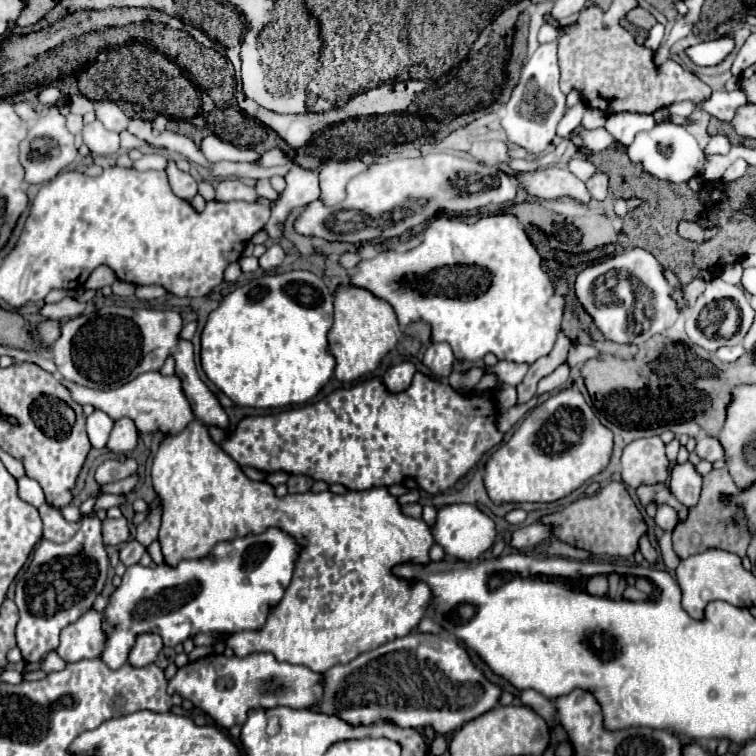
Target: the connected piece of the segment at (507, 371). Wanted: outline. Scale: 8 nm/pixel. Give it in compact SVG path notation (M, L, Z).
M498 362L492 368L486 368L486 374L496 374L500 382L506 382L510 386L518 386L528 372L528 364L508 364L508 362Z

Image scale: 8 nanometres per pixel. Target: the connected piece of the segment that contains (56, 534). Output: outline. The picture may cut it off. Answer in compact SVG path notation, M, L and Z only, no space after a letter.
M42 504L38 508L40 512L40 518L42 518L42 524L44 524L44 538L50 540L50 542L56 542L56 544L62 544L66 540L70 540L78 528L80 528L80 520L78 522L66 522L60 514L60 510L52 508L50 504Z

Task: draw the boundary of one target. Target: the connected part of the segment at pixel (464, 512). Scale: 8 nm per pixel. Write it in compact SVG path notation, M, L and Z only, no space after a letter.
M446 504L446 506L442 506L436 512L436 522L430 526L430 532L434 536L434 542L440 544L448 556L462 558L462 560L476 560L496 540L494 522L472 504Z

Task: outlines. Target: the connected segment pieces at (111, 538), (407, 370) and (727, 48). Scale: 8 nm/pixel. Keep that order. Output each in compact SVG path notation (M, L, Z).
M124 516L116 518L116 520L112 520L112 518L102 520L102 540L106 546L122 544L128 540L128 536L130 536L130 532L128 532L128 522Z
M402 362L402 364L390 368L390 370L384 374L382 384L386 386L388 392L404 392L404 390L410 386L410 382L412 382L414 372L416 372L416 370L414 370L414 364Z
M724 36L718 40L708 40L704 44L692 46L686 50L686 54L698 66L714 66L714 64L722 62L732 50L734 50L734 40L730 36Z

